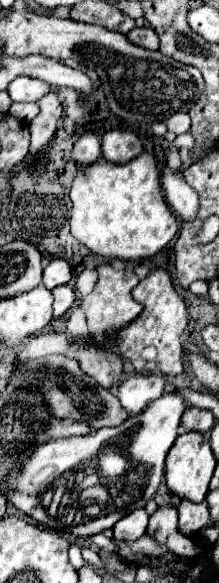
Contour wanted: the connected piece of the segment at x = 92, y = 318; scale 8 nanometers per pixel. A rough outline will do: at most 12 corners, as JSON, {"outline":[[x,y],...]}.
{"outline":[[100,265],[82,299],[90,335],[114,331],[140,315],[130,291],[134,271]]}

